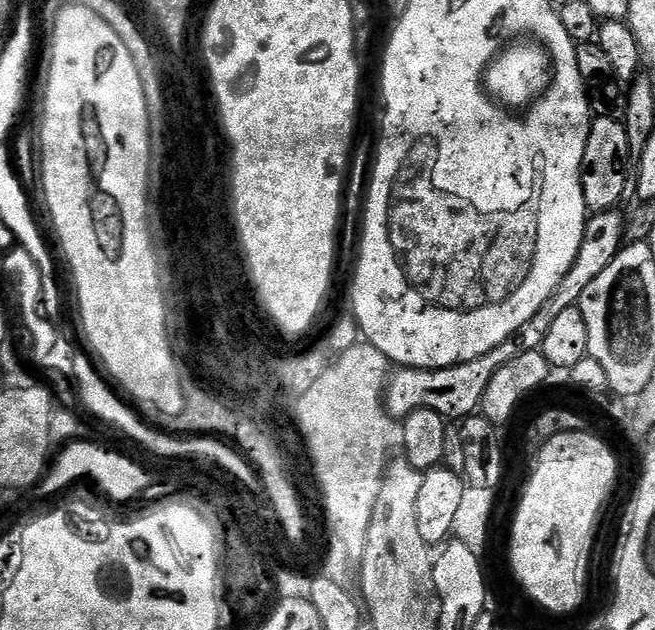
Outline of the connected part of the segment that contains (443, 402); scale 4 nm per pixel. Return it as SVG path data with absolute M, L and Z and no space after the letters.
M609 210L604 212L592 212L588 217L584 233L582 234L582 246L578 250L578 258L570 266L566 278L558 286L555 294L548 299L546 306L526 322L526 326L518 334L520 345L516 345L515 339L507 340L502 346L490 350L482 358L474 362L466 362L458 366L449 368L435 368L426 370L425 368L400 368L391 373L384 393L384 406L388 409L389 416L393 418L403 418L419 408L429 408L438 415L447 418L452 422L460 422L465 417L473 415L483 405L484 395L490 386L490 382L496 376L496 372L506 362L513 360L520 351L535 352L543 349L546 342L546 333L550 331L550 326L560 317L564 311L579 305L586 286L614 262L614 258L624 247L625 213L620 210Z

